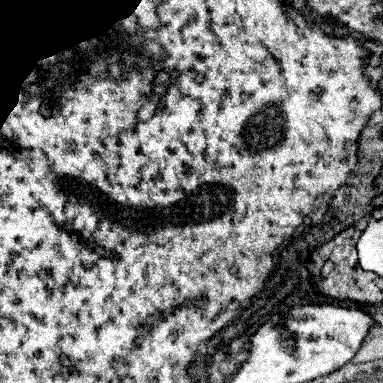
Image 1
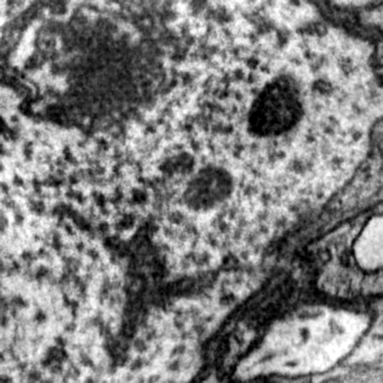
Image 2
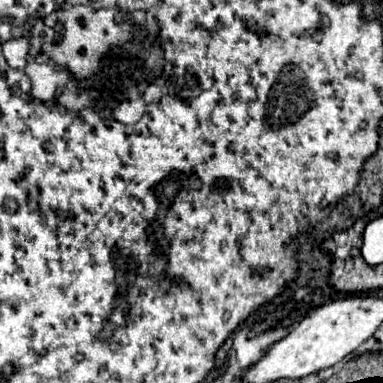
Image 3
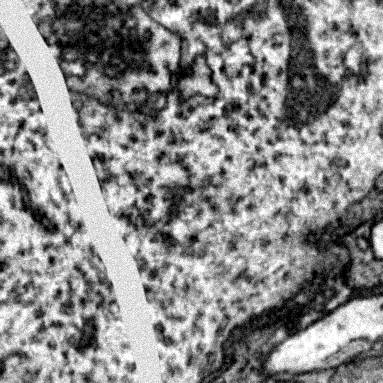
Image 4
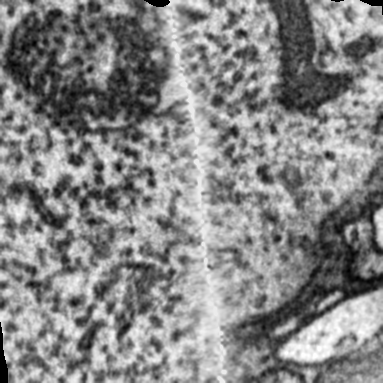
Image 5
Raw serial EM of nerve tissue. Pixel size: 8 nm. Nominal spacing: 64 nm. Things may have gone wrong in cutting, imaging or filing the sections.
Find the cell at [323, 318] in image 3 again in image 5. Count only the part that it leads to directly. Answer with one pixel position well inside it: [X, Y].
[347, 325]

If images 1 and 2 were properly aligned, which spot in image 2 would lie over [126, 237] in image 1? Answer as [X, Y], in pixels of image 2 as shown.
[124, 219]

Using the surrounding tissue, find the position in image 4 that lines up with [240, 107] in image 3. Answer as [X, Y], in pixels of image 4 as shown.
[255, 106]

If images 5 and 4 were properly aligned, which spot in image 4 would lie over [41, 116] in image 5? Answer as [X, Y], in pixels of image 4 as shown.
[27, 99]

